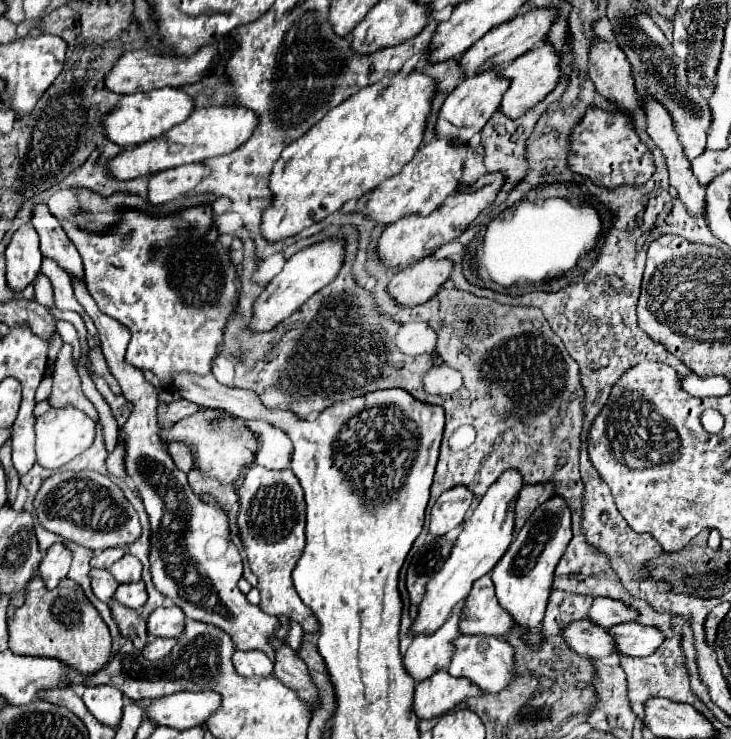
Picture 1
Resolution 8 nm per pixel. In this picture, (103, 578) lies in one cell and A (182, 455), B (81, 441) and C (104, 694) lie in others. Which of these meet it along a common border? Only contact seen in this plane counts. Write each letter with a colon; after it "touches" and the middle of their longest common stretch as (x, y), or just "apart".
A: apart
B: apart
C: apart

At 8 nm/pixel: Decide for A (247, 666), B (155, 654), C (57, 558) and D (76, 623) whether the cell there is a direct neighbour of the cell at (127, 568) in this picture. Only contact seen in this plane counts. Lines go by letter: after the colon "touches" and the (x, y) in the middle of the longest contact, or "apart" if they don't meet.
A: apart
B: apart
C: apart
D: apart

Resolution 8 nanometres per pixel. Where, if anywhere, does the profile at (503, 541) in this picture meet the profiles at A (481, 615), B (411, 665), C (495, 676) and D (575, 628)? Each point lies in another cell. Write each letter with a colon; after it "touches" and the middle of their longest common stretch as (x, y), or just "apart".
A: touches (473, 586)
B: touches (441, 624)
C: apart
D: apart

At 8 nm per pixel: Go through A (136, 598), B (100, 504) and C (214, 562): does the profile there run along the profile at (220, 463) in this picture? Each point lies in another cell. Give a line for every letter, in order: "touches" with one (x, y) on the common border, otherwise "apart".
A: apart
B: apart
C: touches (159, 438)

